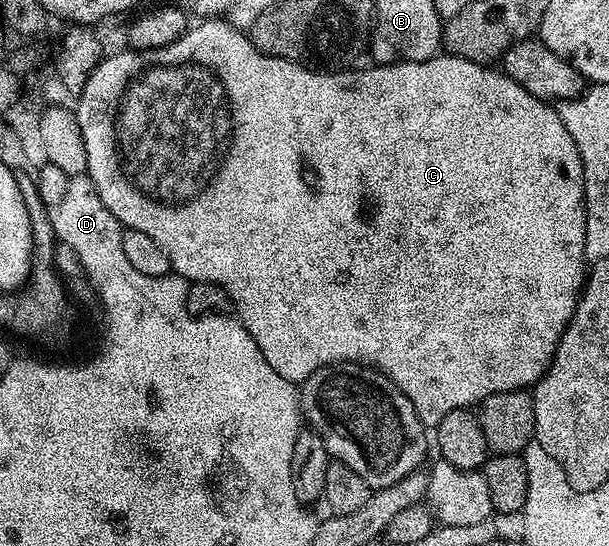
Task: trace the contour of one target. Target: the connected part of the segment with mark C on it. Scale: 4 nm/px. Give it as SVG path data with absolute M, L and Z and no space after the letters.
M207 17L196 23L199 24L196 27L195 24L188 26L186 33L167 47L148 51L122 49L123 51L117 52L116 55L108 54L95 66L89 81L85 81L82 93L77 96L76 103L79 104L74 104L73 110L85 145L85 174L95 186L95 192L99 194L99 200L103 202L105 209L111 211L113 217L117 217L117 221L122 223L124 228L153 237L153 241L157 241L157 245L165 249L165 257L169 257L174 274L183 276L191 283L216 283L227 290L234 314L253 337L253 341L257 341L265 361L269 361L269 365L273 365L273 369L277 369L277 373L281 373L281 377L285 377L290 383L302 384L304 379L317 373L317 369L332 367L335 363L361 363L374 367L376 371L389 377L389 381L393 381L397 389L405 393L413 409L427 425L438 424L439 416L449 413L455 407L474 408L493 393L534 388L547 371L547 366L551 364L555 347L579 304L585 282L587 206L583 203L583 162L577 153L573 137L569 137L569 129L565 129L565 121L561 121L558 110L550 102L533 97L528 91L521 89L521 85L517 85L517 81L513 81L509 76L482 63L463 59L459 55L440 53L435 58L420 63L384 63L370 65L371 67L365 68L364 71L347 69L342 73L324 73L319 69L305 67L302 63L291 63L287 59L261 54L251 44L250 34L227 22L226 18Z

